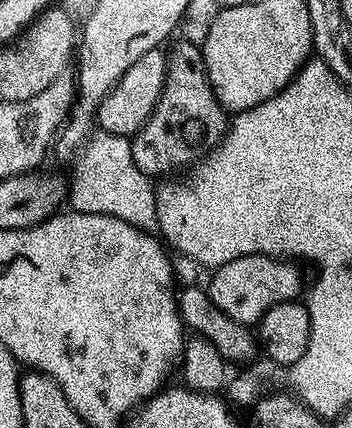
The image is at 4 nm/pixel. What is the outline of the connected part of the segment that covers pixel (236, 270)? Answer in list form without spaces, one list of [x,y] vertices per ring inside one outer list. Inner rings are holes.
[[[242,255],[225,265],[214,268],[210,272],[211,284],[206,284],[205,290],[218,311],[225,313],[231,319],[235,319],[238,323],[251,325],[258,321],[269,309],[273,309],[273,305],[290,303],[298,300],[304,294],[303,275],[295,267],[298,266],[286,259],[271,259],[268,255]]]

